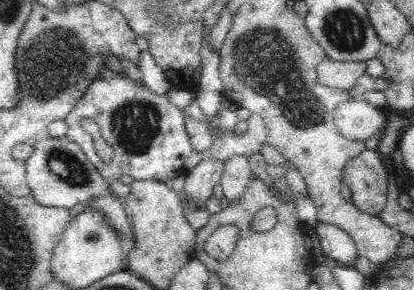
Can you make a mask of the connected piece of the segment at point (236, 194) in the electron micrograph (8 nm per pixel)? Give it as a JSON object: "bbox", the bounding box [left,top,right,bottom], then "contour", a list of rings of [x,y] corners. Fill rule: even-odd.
{"bbox":[221,155,255,207],"contour":[[[235,155],[235,157],[227,159],[227,165],[225,165],[223,177],[221,177],[221,187],[223,187],[223,197],[225,197],[223,201],[227,203],[227,207],[237,205],[245,197],[251,181],[253,181],[253,175],[255,173],[249,165],[249,157]]]}

